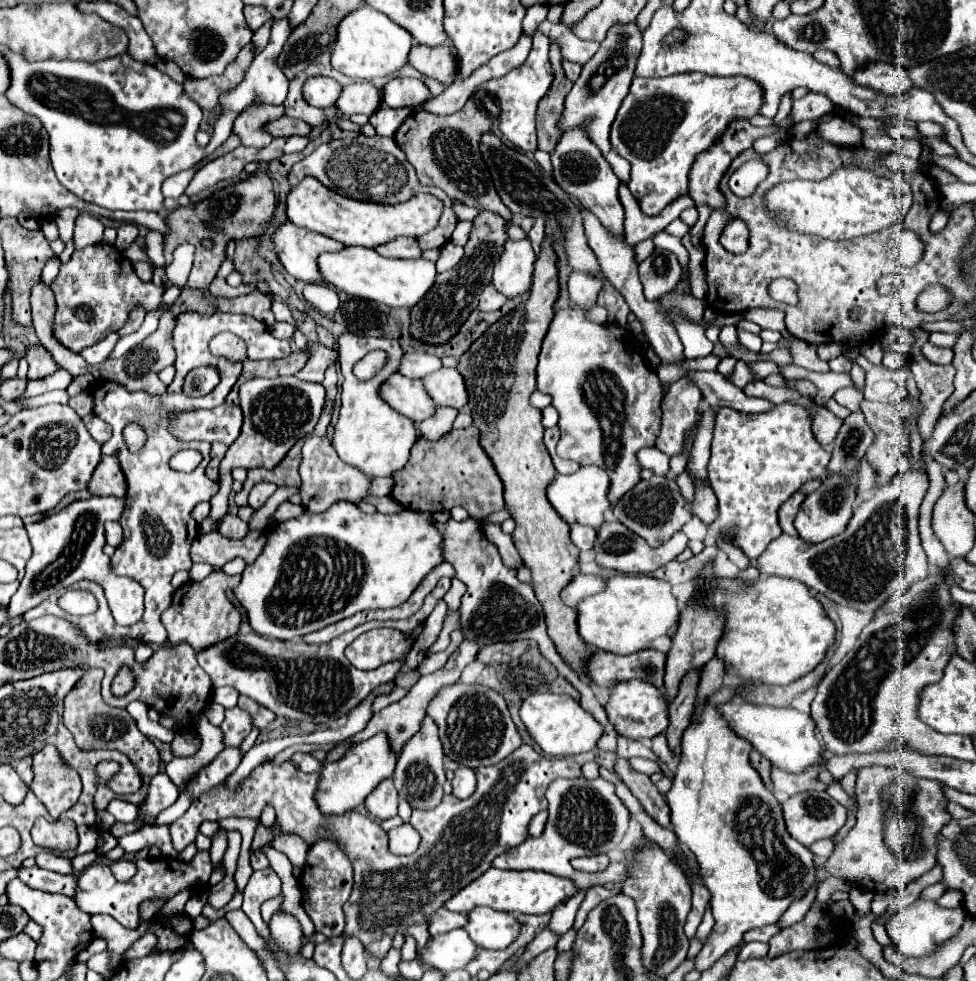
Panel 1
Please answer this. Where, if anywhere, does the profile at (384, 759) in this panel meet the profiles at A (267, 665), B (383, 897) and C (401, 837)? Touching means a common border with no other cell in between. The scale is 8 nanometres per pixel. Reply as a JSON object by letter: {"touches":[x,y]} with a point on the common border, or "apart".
{"A":"apart","B":{"touches":[318,804]},"C":"apart"}

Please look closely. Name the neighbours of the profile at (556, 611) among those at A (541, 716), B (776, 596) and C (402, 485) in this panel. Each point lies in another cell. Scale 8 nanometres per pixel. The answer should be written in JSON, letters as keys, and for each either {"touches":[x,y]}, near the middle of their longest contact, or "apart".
{"A":"apart","B":"apart","C":{"touches":[496,471]}}

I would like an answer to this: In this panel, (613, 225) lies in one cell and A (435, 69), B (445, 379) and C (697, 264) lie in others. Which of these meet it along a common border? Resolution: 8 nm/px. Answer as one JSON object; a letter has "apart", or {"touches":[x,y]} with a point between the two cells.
{"A":"apart","B":"apart","C":"apart"}

